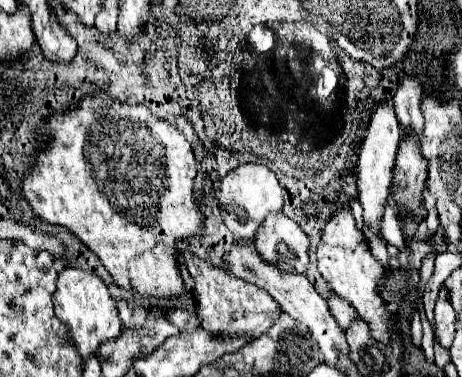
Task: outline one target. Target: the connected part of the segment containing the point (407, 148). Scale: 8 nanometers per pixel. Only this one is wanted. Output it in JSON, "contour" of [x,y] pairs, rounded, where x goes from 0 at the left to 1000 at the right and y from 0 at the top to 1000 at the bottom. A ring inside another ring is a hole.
{"contour":[[[885,353],[868,363],[855,438],[855,485],[851,485],[851,528],[864,554],[877,554],[894,576],[911,576],[911,533],[916,533],[916,491],[924,480],[924,427],[907,395],[907,363]]]}

